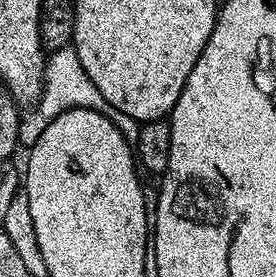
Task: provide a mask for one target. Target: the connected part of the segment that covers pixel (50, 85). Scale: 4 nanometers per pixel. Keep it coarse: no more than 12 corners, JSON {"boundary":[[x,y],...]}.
{"boundary":[[73,46],[46,57],[42,96],[19,123],[33,148],[52,118],[77,108],[102,112],[137,141],[139,121],[120,114],[88,78]]}

